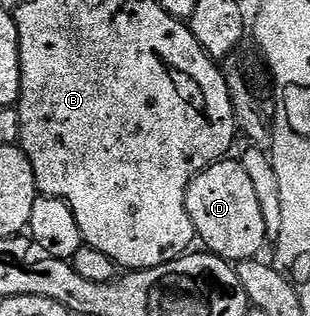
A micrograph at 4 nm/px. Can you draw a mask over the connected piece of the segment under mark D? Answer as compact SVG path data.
M229 160L209 165L189 185L187 215L191 215L193 232L208 252L230 263L252 261L262 256L261 248L267 242L263 211L259 211L255 187L247 171L243 171L240 160Z

